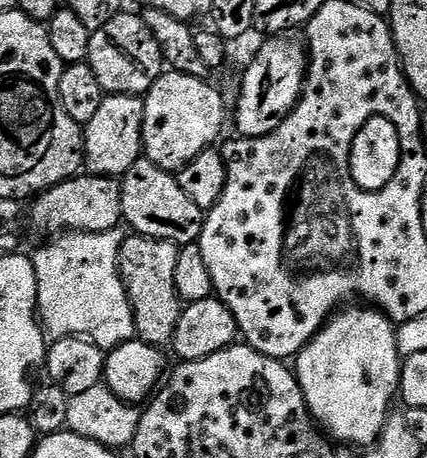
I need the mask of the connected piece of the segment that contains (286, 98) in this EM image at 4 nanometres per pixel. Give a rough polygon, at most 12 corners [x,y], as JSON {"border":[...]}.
{"border":[[274,36],[246,74],[243,138],[271,134],[306,85],[308,50]]}

